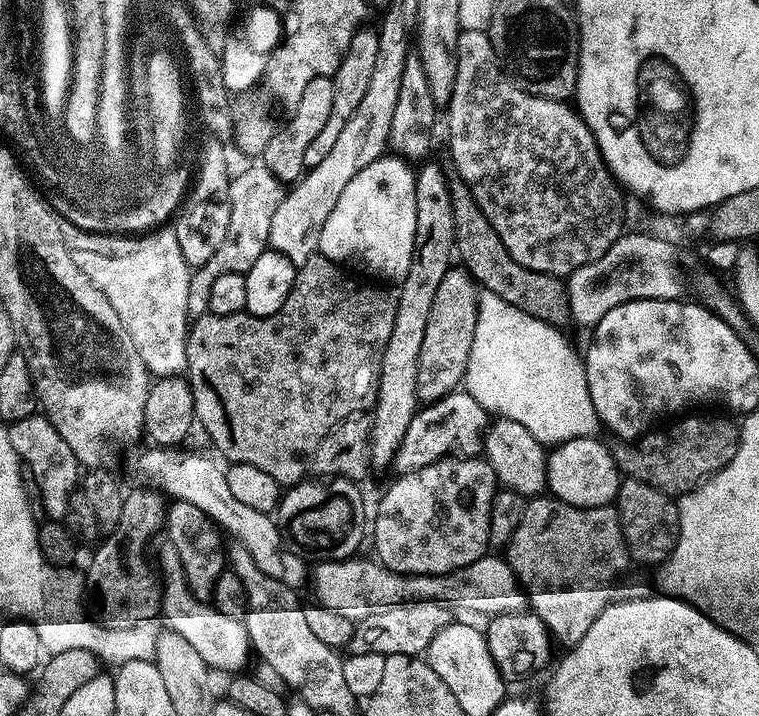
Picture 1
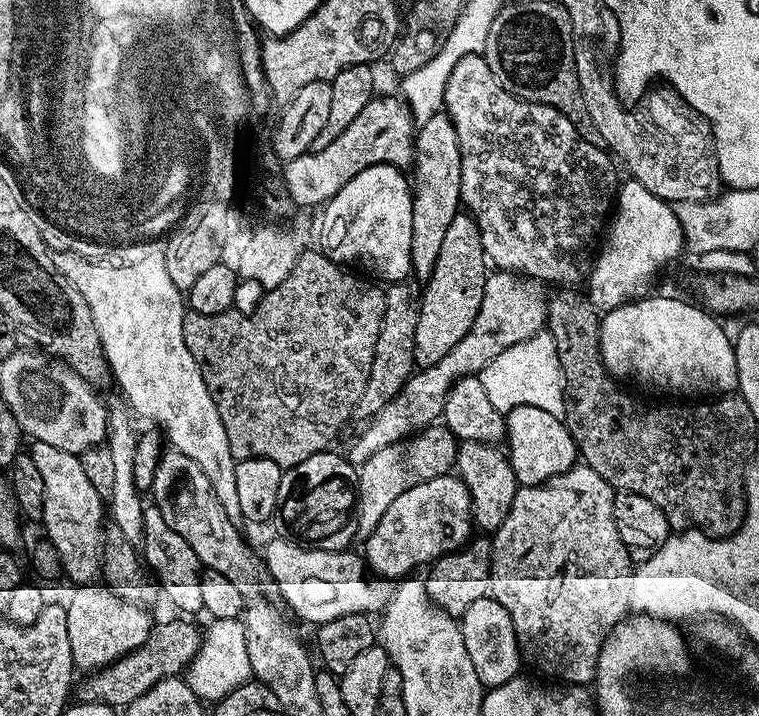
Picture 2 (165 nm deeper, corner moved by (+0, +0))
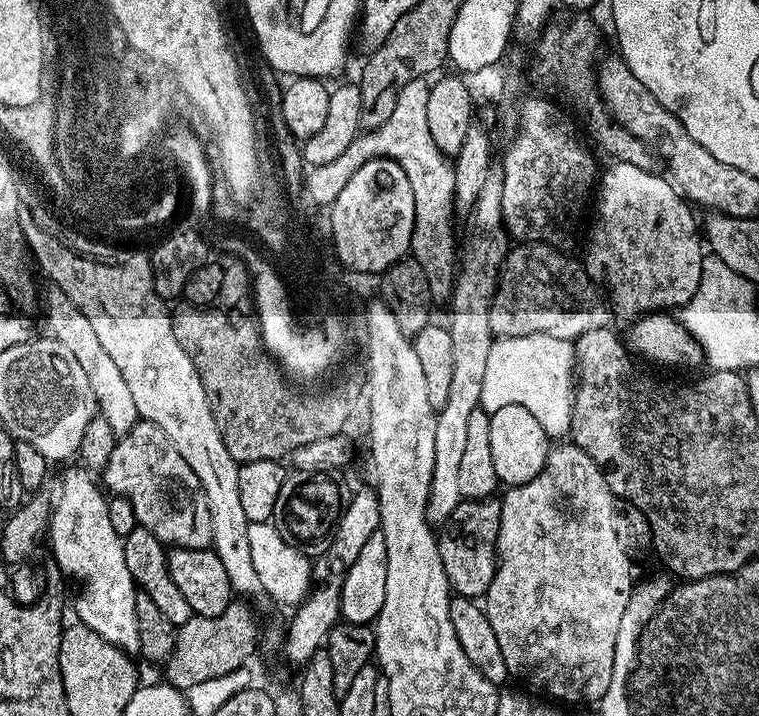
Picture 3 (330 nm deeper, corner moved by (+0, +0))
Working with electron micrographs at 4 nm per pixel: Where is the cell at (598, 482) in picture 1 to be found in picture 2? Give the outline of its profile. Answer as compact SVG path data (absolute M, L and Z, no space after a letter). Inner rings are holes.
M536 406L514 407L505 415L506 455L511 462L516 481L523 487L540 485L544 481L575 467L579 452L563 419Z

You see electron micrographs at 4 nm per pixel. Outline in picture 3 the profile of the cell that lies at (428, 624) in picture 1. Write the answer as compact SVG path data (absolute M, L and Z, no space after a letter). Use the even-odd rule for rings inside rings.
M461 499L460 504L445 520L438 532L436 545L446 570L449 589L457 596L483 598L496 573L496 543L500 525L500 500Z

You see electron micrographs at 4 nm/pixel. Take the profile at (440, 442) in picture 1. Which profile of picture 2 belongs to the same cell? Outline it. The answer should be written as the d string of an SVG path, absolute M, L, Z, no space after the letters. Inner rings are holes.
M429 426L399 444L391 444L378 450L378 454L370 454L370 458L359 465L356 473L357 537L366 538L374 530L374 526L382 522L382 514L386 514L398 494L430 478L449 475L456 466L457 447L456 437L447 428Z

